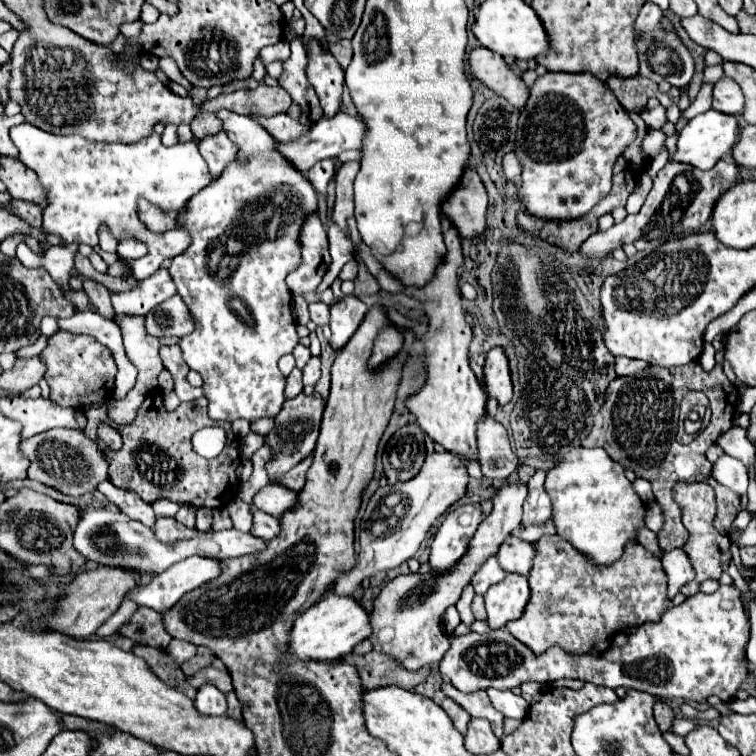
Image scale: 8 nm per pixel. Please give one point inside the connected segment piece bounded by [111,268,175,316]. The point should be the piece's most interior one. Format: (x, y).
(159, 287)

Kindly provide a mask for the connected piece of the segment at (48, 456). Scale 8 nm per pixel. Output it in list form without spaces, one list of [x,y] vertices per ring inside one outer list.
[[[53,428],[49,432],[41,432],[37,436],[25,438],[21,442],[21,452],[29,458],[29,470],[27,476],[33,480],[39,480],[47,486],[53,486],[69,496],[81,496],[93,488],[105,478],[107,474],[107,462],[103,458],[103,452],[97,448],[93,440],[89,440],[81,430],[75,428]]]

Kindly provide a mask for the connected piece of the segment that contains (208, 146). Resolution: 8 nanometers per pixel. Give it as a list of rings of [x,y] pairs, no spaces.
[[[219,130],[217,136],[207,136],[205,140],[201,140],[199,152],[205,158],[205,162],[209,164],[213,178],[217,178],[223,172],[223,168],[237,156],[237,148],[229,140],[225,130]]]

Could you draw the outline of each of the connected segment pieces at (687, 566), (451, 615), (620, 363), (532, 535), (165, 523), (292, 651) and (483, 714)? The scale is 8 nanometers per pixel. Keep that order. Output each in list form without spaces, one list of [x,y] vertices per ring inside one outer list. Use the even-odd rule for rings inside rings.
[[[683,548],[665,552],[661,560],[663,560],[663,570],[669,578],[669,596],[673,598],[685,584],[689,584],[695,578],[695,570]]]
[[[455,606],[447,608],[447,612],[445,612],[445,616],[443,616],[443,628],[445,628],[445,632],[447,632],[447,634],[451,634],[451,632],[453,632],[453,628],[455,628],[459,622],[461,622],[461,620],[459,620],[457,608],[455,608]]]
[[[619,356],[615,362],[617,362],[617,368],[615,368],[617,376],[631,376],[631,374],[641,372],[641,370],[645,370],[645,368],[651,366],[645,360],[629,360],[629,358],[623,358],[623,356]]]
[[[549,520],[547,524],[543,526],[529,526],[529,528],[515,528],[513,530],[515,536],[523,538],[525,542],[537,542],[539,536],[545,536],[545,534],[555,534],[555,528],[553,528],[553,522]]]
[[[157,518],[153,530],[155,530],[155,536],[157,536],[161,542],[165,542],[165,544],[173,544],[173,542],[177,542],[177,540],[191,538],[191,536],[199,536],[199,534],[201,534],[201,532],[195,530],[195,528],[191,530],[191,528],[183,526],[183,524],[179,524],[175,518]]]
[[[329,594],[327,598],[321,598],[303,614],[297,616],[293,628],[289,630],[287,652],[289,656],[297,656],[299,660],[321,660],[321,662],[337,660],[349,654],[355,648],[355,644],[365,640],[369,634],[371,628],[367,612],[355,602],[355,598]]]
[[[443,682],[443,684],[441,684],[441,692],[443,692],[447,698],[455,700],[461,708],[465,708],[471,718],[487,718],[487,720],[491,722],[491,726],[493,726],[493,732],[495,732],[499,738],[503,736],[503,716],[501,716],[501,712],[497,712],[497,710],[491,706],[491,702],[489,702],[485,690],[483,690],[483,692],[465,694],[465,692],[459,692],[457,688],[453,688],[451,684]]]

